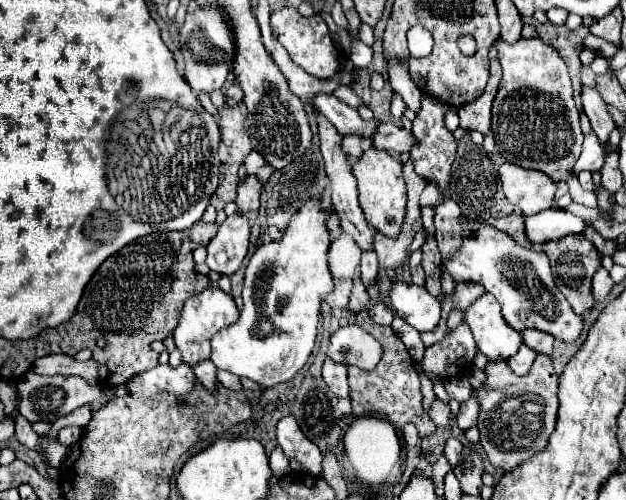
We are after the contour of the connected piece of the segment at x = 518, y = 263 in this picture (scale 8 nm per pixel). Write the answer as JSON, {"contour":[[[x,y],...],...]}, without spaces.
{"contour":[[[463,219],[463,245],[459,253],[447,263],[453,279],[459,281],[479,281],[485,289],[497,297],[503,305],[503,317],[516,331],[522,332],[525,327],[545,331],[563,343],[573,343],[579,339],[585,317],[573,313],[569,301],[561,295],[553,281],[549,267],[549,257],[533,249],[525,249],[515,243],[509,235],[477,223],[477,231],[469,237],[471,225]]]}

